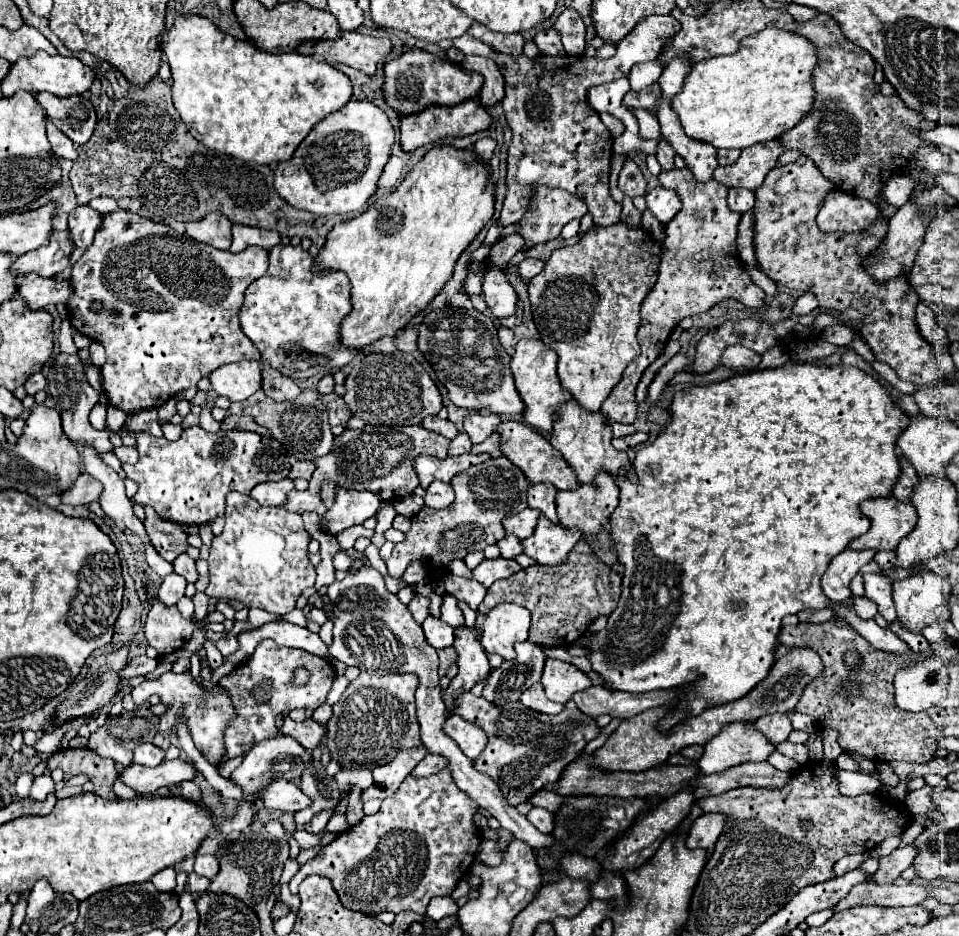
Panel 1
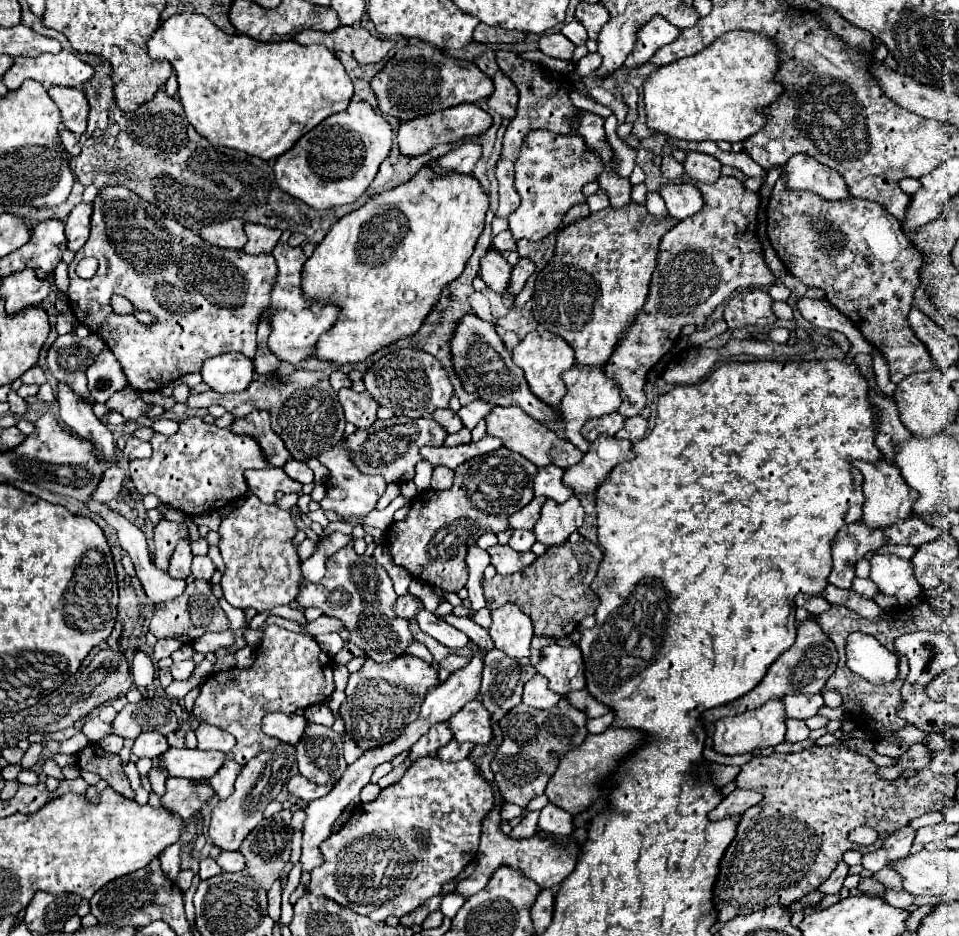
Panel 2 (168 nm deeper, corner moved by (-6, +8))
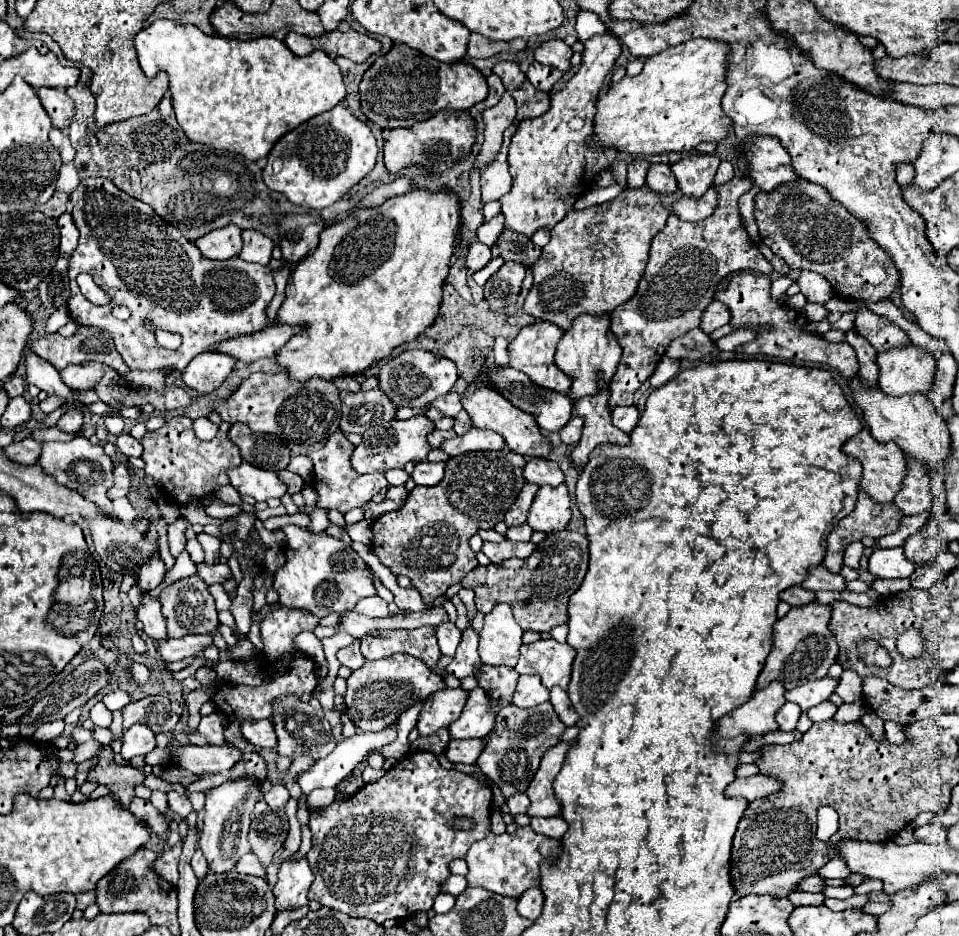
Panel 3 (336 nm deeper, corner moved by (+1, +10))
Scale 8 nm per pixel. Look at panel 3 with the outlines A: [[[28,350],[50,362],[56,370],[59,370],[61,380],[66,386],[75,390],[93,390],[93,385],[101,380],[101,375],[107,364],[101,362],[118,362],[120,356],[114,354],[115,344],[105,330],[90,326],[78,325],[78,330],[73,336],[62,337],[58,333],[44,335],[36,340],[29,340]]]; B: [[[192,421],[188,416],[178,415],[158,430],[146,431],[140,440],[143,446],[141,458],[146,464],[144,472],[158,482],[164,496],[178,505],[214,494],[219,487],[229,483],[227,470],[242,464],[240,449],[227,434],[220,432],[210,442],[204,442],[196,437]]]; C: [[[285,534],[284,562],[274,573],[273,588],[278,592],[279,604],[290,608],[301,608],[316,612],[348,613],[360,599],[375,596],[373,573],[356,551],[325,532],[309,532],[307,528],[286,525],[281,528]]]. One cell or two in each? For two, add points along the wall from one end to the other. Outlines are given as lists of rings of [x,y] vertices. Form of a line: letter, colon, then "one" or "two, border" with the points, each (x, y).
A: two, border (100, 362), (86, 360), (76, 364), (69, 363), (59, 371)
B: one
C: one

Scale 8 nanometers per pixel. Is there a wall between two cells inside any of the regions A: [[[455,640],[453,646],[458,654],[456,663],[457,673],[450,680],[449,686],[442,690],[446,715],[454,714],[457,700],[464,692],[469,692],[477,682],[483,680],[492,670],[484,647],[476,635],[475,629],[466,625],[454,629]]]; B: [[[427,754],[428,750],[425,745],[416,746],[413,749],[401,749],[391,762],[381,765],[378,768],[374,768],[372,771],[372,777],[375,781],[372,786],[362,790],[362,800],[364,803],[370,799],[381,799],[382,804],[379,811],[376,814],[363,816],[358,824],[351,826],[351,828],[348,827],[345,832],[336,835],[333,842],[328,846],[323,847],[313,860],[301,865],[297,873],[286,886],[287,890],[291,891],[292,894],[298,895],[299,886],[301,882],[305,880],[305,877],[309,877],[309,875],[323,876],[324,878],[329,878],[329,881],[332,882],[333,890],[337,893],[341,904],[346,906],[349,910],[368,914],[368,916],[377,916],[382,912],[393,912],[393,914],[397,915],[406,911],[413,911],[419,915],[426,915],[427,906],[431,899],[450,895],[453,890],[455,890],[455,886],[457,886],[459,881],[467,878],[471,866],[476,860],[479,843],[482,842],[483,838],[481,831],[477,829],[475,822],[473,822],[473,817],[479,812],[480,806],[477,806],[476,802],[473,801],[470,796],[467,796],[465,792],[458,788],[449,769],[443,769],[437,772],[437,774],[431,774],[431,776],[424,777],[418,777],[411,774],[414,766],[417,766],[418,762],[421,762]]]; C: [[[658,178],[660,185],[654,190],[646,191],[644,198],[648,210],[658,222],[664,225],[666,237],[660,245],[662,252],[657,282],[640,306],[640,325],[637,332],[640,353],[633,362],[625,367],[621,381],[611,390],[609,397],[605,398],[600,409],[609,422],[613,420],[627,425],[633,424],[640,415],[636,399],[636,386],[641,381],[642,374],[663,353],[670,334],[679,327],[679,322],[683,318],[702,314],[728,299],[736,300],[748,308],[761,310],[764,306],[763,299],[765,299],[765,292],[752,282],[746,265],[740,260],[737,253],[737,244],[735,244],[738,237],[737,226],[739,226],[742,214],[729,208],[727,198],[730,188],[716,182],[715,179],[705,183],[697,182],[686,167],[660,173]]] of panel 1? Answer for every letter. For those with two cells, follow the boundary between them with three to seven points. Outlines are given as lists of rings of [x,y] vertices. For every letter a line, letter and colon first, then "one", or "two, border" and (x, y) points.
A: one
B: two, border (410, 774), (398, 785), (391, 795), (381, 800)
C: two, border (659, 185), (672, 189), (678, 195), (681, 202), (680, 210), (664, 225)

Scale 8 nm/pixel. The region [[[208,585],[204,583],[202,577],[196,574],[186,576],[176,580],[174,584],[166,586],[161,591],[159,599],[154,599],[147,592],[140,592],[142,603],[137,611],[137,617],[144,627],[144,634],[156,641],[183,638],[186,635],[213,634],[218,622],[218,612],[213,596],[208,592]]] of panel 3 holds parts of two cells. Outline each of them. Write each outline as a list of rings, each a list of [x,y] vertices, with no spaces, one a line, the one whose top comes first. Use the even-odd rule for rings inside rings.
[[[196,574],[176,580],[161,591],[159,602],[161,614],[167,624],[169,639],[183,638],[186,635],[213,634],[218,622],[218,612],[208,585]]]
[[[140,592],[142,603],[137,611],[137,617],[144,627],[144,634],[156,641],[169,640],[167,624],[161,614],[159,599],[154,599],[147,592]]]

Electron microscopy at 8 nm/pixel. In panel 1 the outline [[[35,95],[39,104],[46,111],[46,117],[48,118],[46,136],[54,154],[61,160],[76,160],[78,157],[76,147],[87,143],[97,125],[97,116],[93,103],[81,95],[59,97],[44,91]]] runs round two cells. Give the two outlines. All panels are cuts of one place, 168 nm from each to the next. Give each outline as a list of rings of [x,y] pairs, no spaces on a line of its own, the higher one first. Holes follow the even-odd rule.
[[[44,91],[35,95],[39,104],[45,109],[48,121],[53,122],[53,125],[61,130],[61,133],[65,134],[66,138],[75,143],[76,147],[87,143],[97,125],[96,112],[93,103],[89,99],[83,98],[81,95],[59,97]]]
[[[51,121],[46,122],[46,136],[54,154],[61,160],[76,160],[78,154],[75,143],[66,138],[65,134],[62,134]]]

